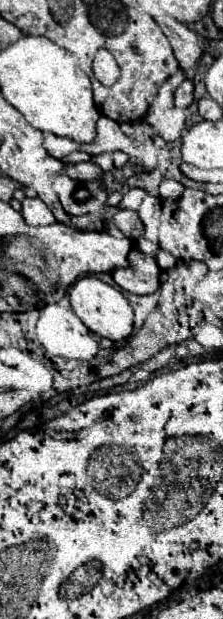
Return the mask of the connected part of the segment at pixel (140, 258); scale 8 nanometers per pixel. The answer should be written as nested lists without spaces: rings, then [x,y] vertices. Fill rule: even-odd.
[[[133,249],[127,257],[127,265],[115,269],[111,275],[123,291],[147,295],[159,289],[159,273],[161,269],[153,257],[141,253],[139,249]]]

